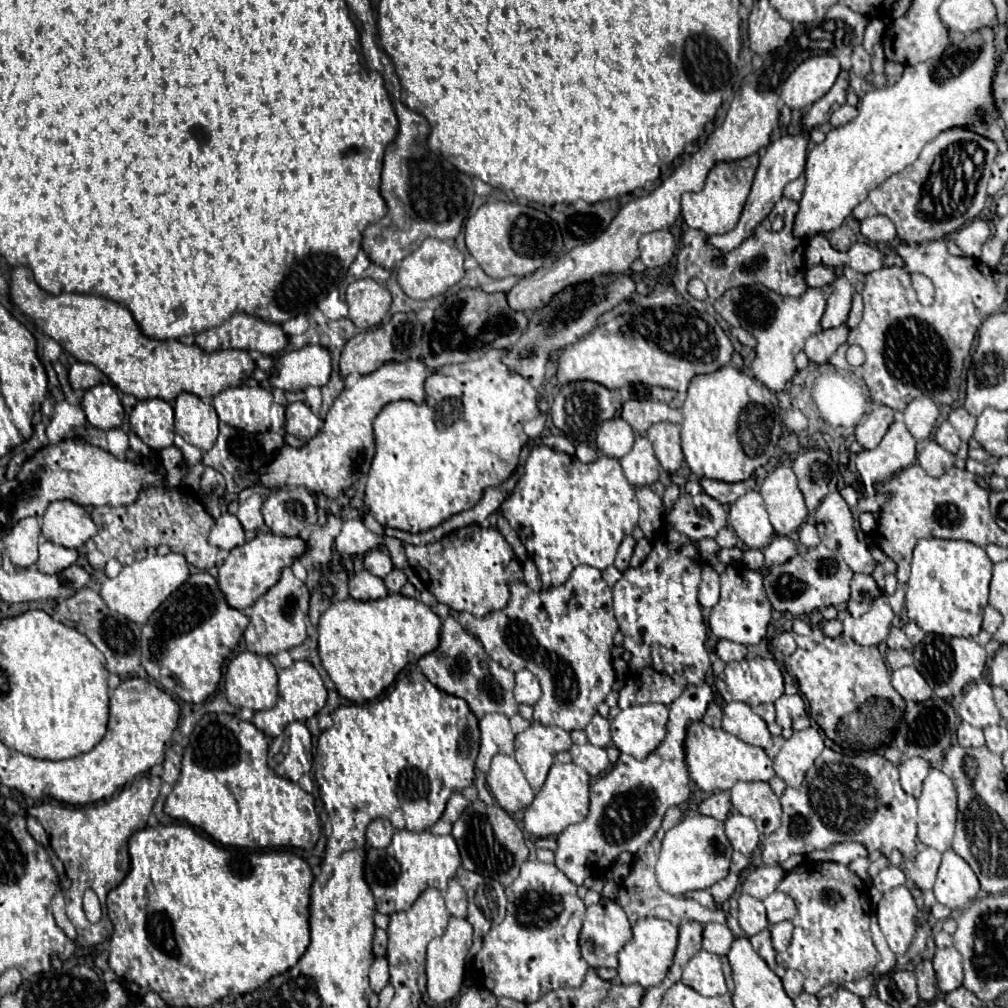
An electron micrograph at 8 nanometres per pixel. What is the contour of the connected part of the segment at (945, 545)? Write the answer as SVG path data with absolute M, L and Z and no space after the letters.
M920 539L914 547L912 573L906 589L908 619L926 633L974 639L982 627L982 611L988 605L992 561L986 551L970 541Z

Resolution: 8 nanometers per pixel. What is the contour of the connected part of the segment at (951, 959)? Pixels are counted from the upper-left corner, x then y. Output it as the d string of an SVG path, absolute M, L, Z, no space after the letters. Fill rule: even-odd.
M954 947L936 949L932 963L938 979L938 989L942 993L956 991L962 985L962 959Z

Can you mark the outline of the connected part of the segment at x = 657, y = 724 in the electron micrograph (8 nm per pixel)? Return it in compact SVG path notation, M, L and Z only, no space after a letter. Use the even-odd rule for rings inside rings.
M662 703L630 705L612 721L612 741L636 759L644 759L666 737L668 707Z

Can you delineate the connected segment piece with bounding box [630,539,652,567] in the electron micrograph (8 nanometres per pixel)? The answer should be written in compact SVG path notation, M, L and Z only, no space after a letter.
M640 539L636 543L636 549L634 549L634 555L632 555L632 561L630 561L630 567L636 567L640 565L640 561L644 561L644 557L652 551L652 545L648 539Z

